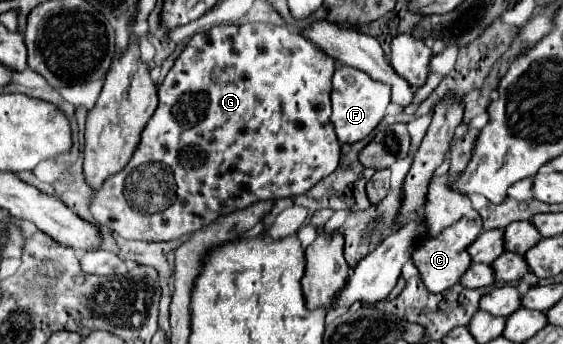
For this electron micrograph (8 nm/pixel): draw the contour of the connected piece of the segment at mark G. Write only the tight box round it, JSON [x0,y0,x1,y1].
[91,24,341,242]

